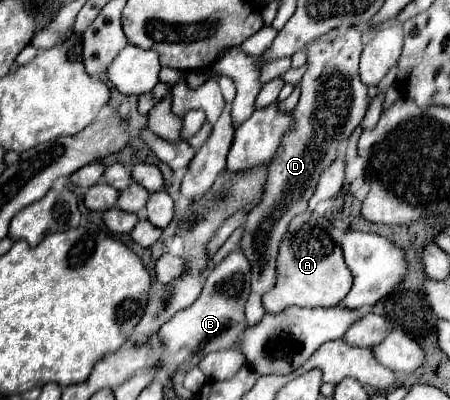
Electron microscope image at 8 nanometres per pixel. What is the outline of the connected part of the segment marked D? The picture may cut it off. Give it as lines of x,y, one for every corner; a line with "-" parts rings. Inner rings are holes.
353,26
335,40
319,38
307,46
307,72
301,78
299,104
291,112
293,126
283,136
277,154
267,168
263,198
247,214
243,238
239,242
239,250
251,264
251,296
245,306
249,326
265,316
261,298
275,286
275,260
291,220
307,210
307,202
317,188
321,172
337,160
339,144
361,124
371,104
367,86
359,80
359,56
363,52
361,36
361,30

